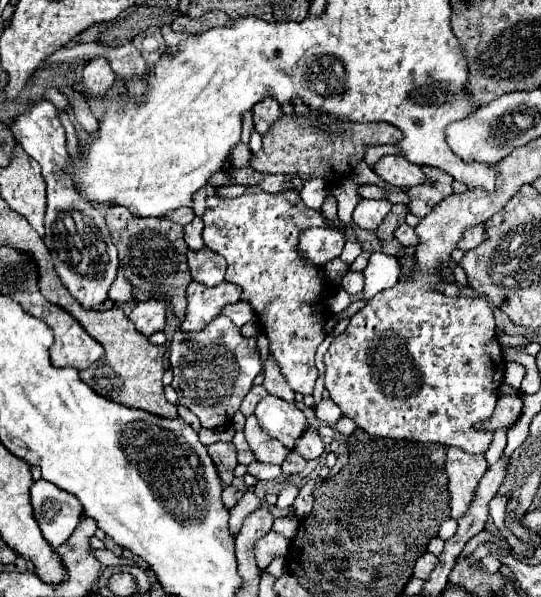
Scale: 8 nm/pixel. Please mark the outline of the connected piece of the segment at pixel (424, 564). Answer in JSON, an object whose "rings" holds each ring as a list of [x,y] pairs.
{"rings":[[[424,552],[418,560],[416,560],[416,566],[414,566],[414,576],[416,578],[422,578],[422,580],[428,580],[432,570],[438,566],[438,558],[430,552]]]}

